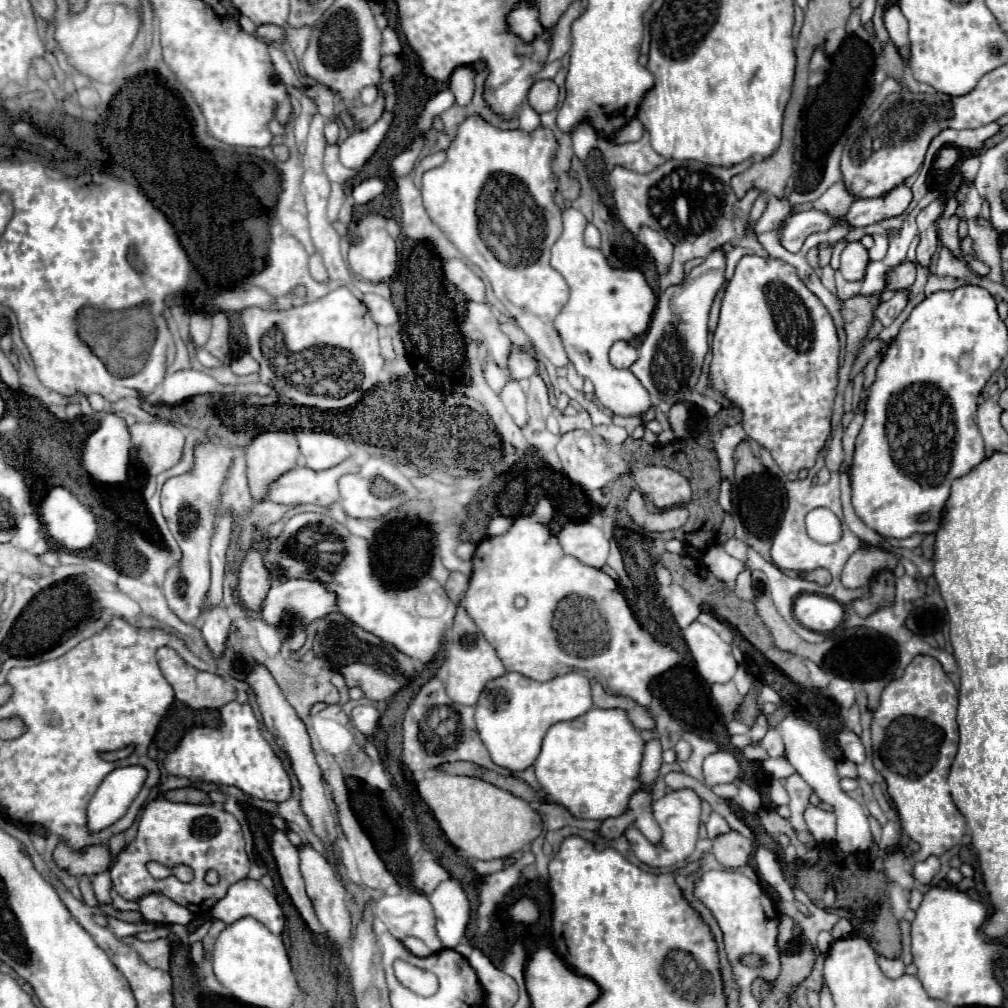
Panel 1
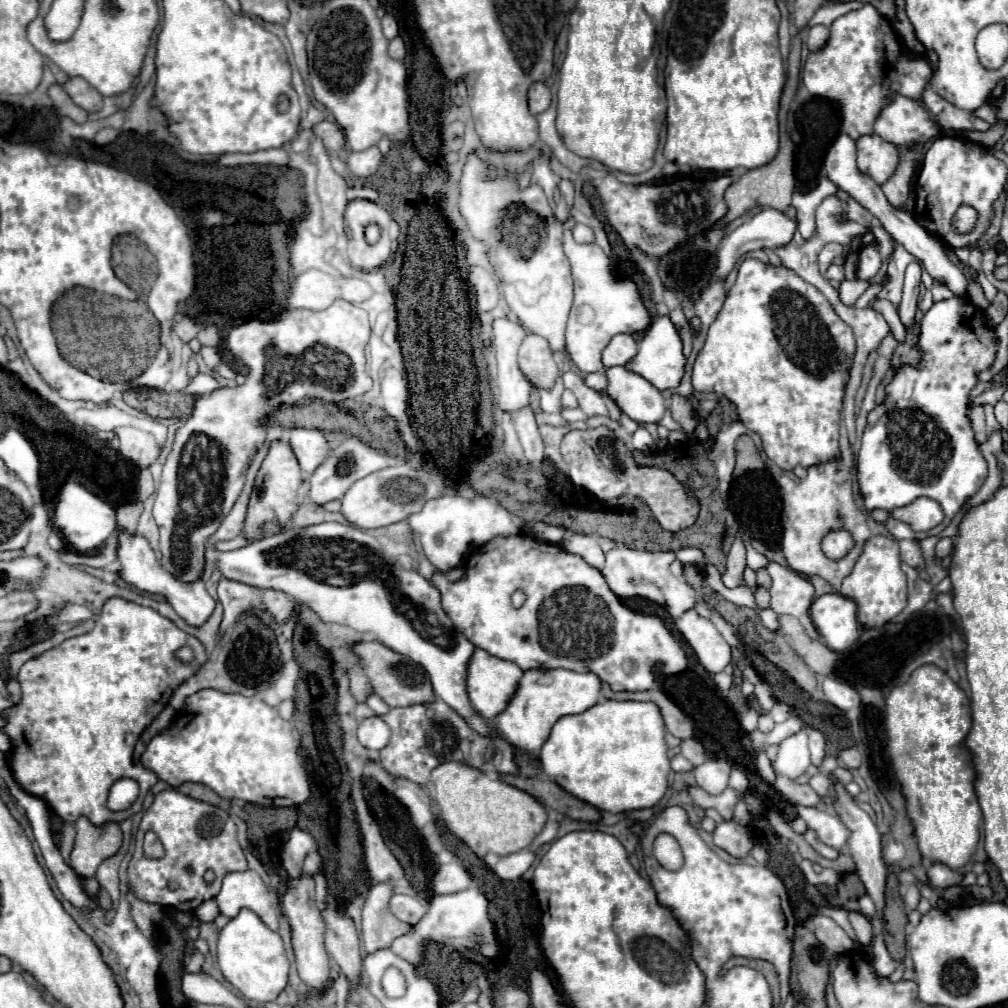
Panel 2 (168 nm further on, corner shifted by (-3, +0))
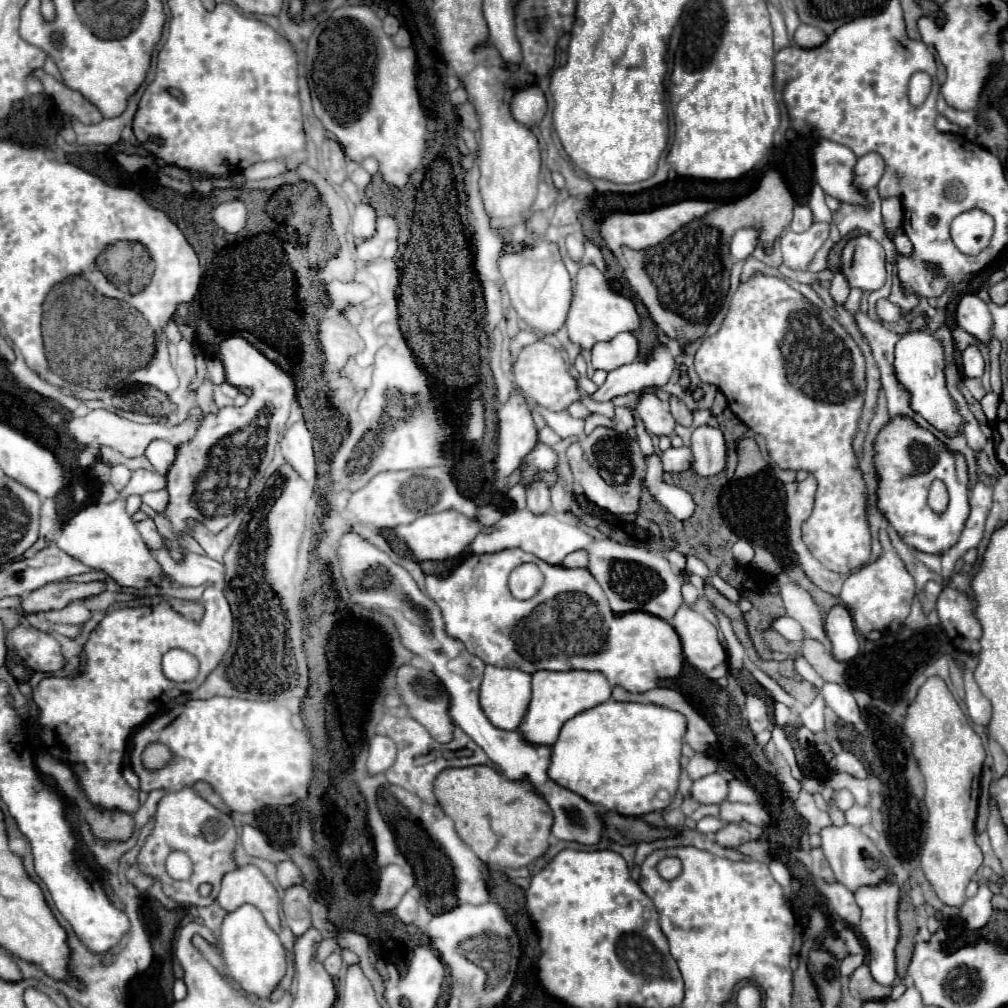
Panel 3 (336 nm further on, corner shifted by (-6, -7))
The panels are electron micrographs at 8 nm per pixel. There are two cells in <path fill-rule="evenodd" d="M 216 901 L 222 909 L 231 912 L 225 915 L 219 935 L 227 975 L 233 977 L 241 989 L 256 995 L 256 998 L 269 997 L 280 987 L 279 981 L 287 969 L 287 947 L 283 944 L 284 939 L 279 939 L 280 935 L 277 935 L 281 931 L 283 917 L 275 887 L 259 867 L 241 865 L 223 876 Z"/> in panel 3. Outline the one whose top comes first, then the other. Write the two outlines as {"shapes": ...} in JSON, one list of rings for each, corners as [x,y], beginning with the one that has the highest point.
{"shapes":[[[[241,865],[223,876],[216,901],[225,911],[235,909],[245,903],[258,907],[267,925],[275,933],[281,931],[283,921],[279,906],[279,895],[263,871],[255,865]]],[[[245,903],[230,911],[225,915],[221,925],[221,955],[225,959],[227,975],[233,977],[241,989],[247,993],[256,995],[256,998],[266,998],[278,987],[280,987],[281,977],[285,975],[287,961],[285,961],[285,950],[287,947],[283,944],[280,935],[277,935],[273,929],[267,925],[263,914],[258,907]]]]}

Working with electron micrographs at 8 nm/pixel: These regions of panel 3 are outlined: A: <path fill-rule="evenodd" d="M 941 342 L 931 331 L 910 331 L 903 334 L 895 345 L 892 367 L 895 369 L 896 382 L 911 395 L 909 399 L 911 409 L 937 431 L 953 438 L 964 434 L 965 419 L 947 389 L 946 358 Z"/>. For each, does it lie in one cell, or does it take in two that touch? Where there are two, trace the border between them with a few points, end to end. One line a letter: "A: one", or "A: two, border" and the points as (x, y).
A: one

